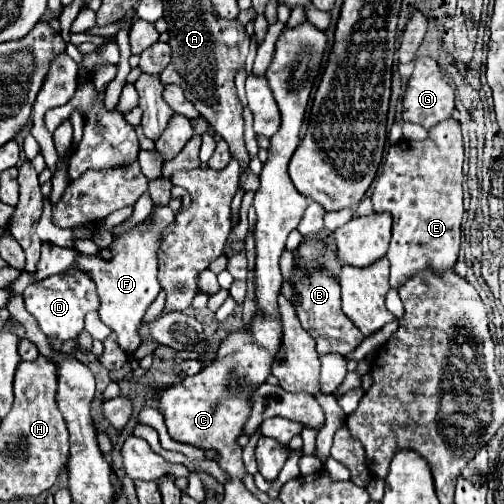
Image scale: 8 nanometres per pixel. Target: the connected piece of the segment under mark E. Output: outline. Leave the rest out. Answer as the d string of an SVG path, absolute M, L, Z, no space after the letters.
M449 117L439 125L429 129L429 137L423 141L399 141L387 151L383 169L373 187L373 207L375 211L387 211L393 215L393 237L387 251L391 263L391 289L399 289L419 271L435 271L437 275L455 267L459 257L461 241L461 221L463 221L463 135L459 121Z

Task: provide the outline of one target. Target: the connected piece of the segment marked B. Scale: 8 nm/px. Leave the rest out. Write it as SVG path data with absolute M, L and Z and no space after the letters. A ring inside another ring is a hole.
M299 247L293 251L293 281L283 281L281 293L293 303L301 325L309 331L317 341L317 353L353 353L363 341L363 333L355 327L355 323L341 311L341 285L335 277L327 273L327 269L315 269L315 273L303 273L303 261L299 261ZM293 295L299 299L295 301Z

